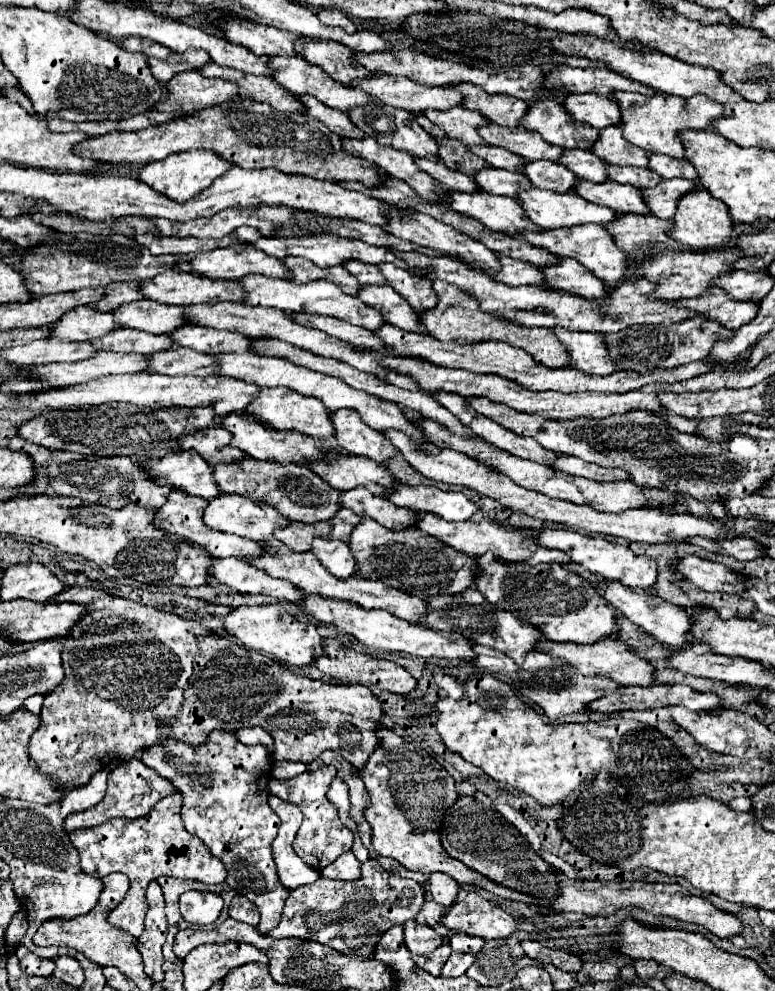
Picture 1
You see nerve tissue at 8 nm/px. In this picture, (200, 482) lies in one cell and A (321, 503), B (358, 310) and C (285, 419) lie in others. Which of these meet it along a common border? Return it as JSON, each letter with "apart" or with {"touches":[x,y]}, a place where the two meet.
{"A":{"touches":[216,481]},"B":"apart","C":"apart"}

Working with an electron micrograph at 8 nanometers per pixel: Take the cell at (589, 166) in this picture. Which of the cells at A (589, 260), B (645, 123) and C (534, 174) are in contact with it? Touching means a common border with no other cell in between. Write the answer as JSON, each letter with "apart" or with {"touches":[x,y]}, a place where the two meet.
{"A":"apart","B":"apart","C":{"touches":[568,169]}}

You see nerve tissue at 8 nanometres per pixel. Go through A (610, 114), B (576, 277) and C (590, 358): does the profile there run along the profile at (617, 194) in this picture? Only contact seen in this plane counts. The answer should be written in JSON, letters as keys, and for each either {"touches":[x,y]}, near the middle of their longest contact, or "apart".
{"A":"apart","B":"apart","C":"apart"}

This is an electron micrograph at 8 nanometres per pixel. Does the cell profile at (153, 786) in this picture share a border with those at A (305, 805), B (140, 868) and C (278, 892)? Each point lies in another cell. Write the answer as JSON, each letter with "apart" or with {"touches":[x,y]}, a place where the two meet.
{"A":"apart","B":{"touches":[123,818]},"C":{"touches":[158,773]}}

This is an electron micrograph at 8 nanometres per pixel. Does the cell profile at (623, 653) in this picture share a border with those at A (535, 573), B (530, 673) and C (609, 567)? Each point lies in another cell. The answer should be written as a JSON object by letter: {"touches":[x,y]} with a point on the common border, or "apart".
{"A":{"touches":[577,642]},"B":{"touches":[575,667]},"C":"apart"}

